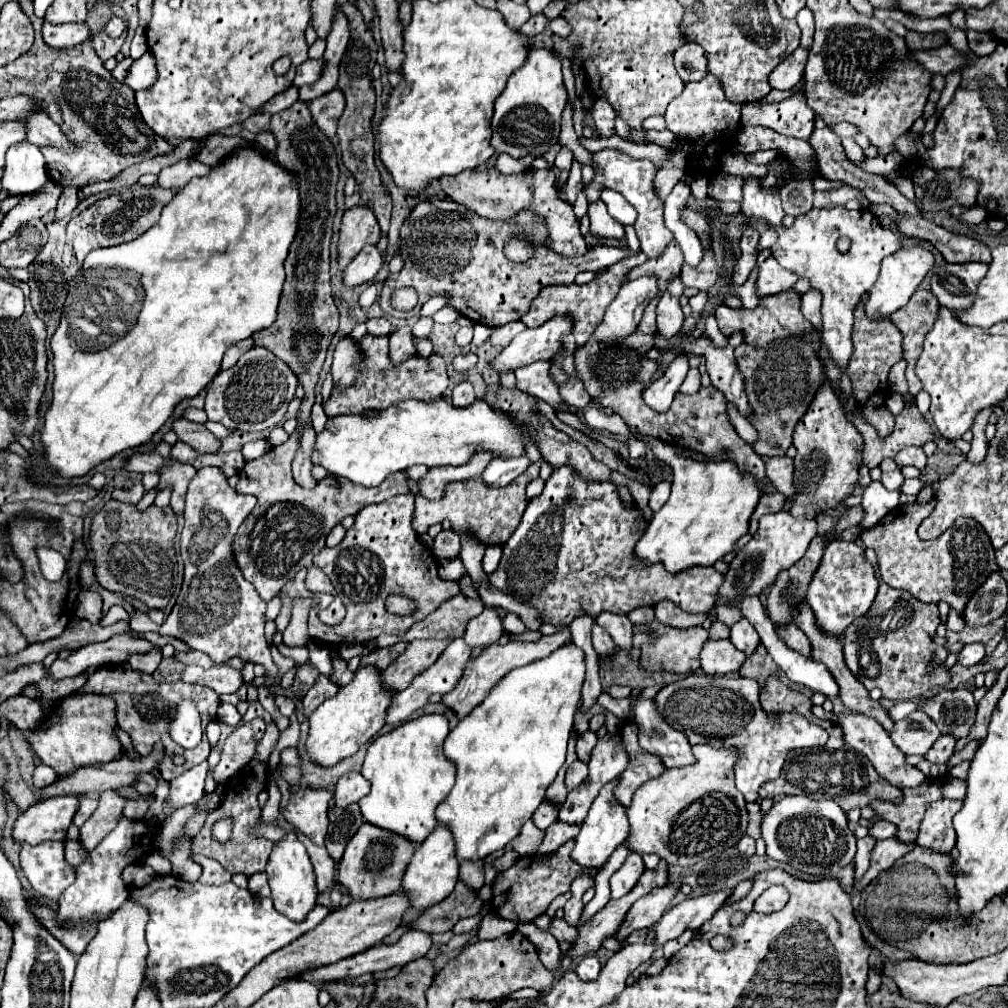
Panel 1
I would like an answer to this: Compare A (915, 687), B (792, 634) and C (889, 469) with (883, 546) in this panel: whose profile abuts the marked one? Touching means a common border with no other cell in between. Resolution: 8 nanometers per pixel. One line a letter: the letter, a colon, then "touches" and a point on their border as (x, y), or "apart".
A: touches (904, 590)
B: apart
C: apart

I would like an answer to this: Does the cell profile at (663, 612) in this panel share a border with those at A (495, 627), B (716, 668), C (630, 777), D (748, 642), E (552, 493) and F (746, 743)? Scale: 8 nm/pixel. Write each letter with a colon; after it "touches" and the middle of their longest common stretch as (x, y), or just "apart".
A: apart
B: apart
C: apart
D: apart
E: touches (680, 607)
F: apart

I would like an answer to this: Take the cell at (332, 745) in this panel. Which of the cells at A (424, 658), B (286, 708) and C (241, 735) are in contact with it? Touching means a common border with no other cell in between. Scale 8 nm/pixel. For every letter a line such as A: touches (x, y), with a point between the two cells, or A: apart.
A: touches (385, 684)
B: apart
C: apart

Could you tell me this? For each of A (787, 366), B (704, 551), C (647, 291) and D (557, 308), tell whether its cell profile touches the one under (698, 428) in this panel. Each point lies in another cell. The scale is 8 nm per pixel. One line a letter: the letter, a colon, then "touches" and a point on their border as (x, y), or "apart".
A: touches (756, 452)
B: touches (748, 472)
C: touches (645, 306)
D: touches (634, 267)

